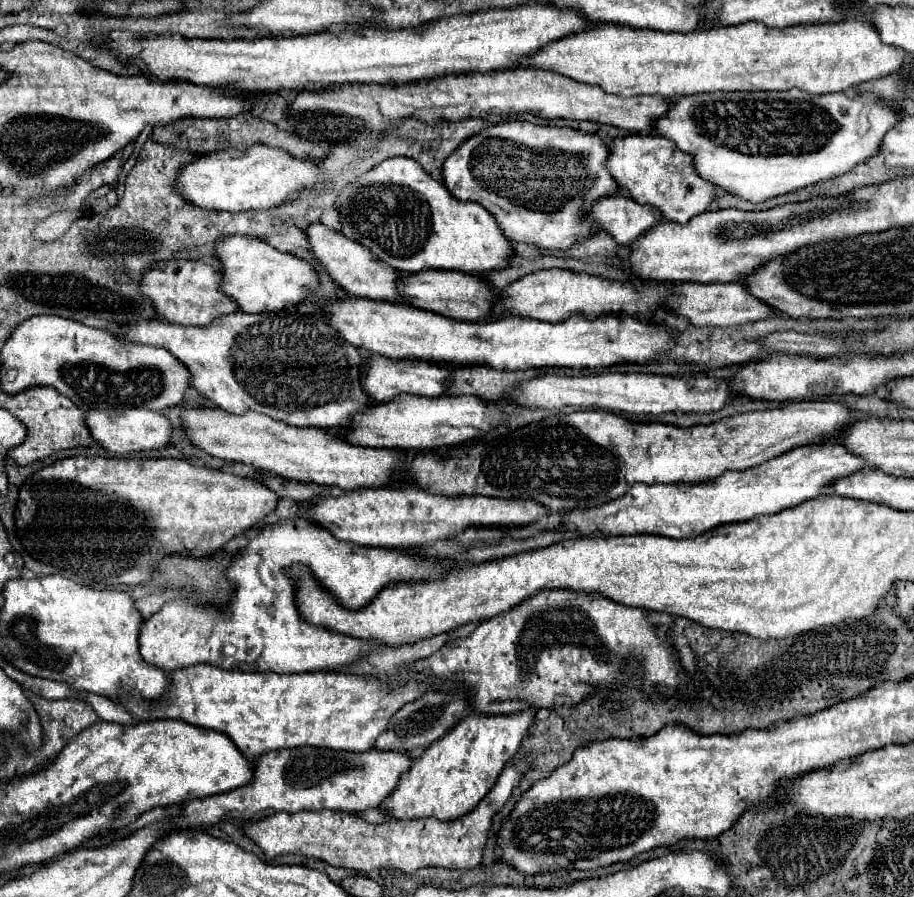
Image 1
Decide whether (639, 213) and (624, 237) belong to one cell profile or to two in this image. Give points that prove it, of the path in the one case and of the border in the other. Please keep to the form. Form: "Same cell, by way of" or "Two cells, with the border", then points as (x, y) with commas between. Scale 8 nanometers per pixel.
Same cell, by way of (632, 224)

